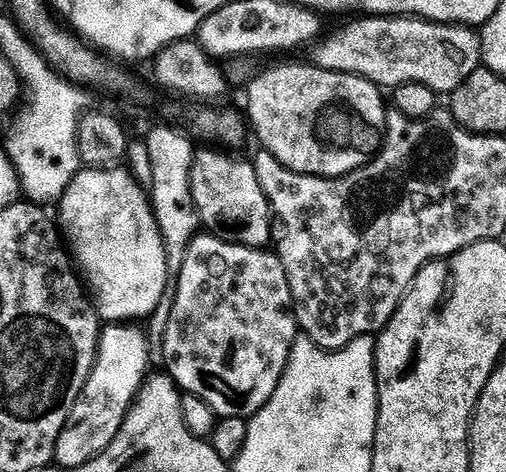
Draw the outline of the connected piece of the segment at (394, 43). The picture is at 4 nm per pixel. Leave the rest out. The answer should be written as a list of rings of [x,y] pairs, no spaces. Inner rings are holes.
[[[413,16],[357,17],[343,32],[328,40],[319,41],[312,49],[311,63],[330,71],[356,74],[381,88],[395,88],[404,84],[422,84],[435,94],[449,95],[456,92],[481,67],[482,37],[471,25],[434,23]]]

